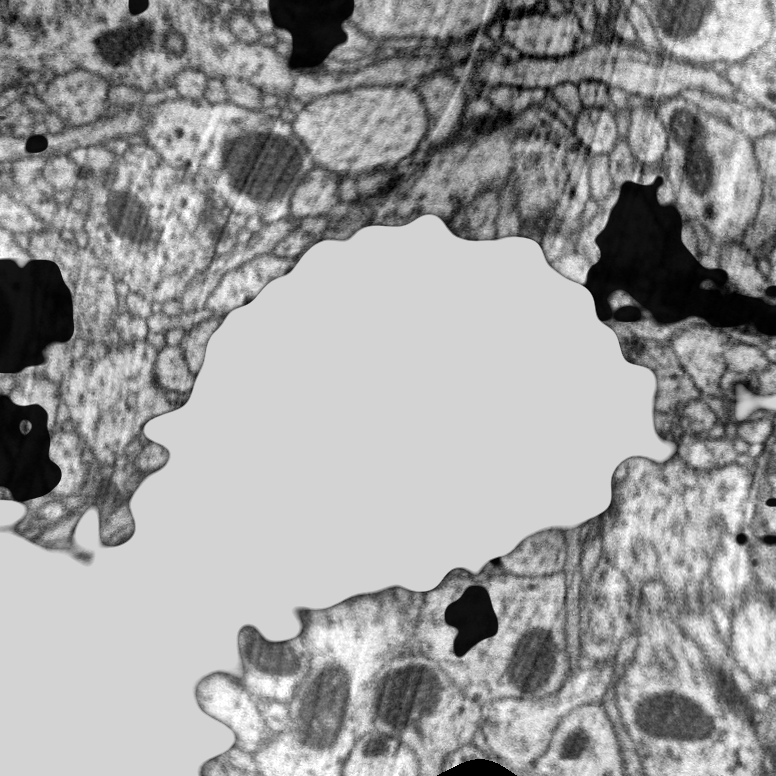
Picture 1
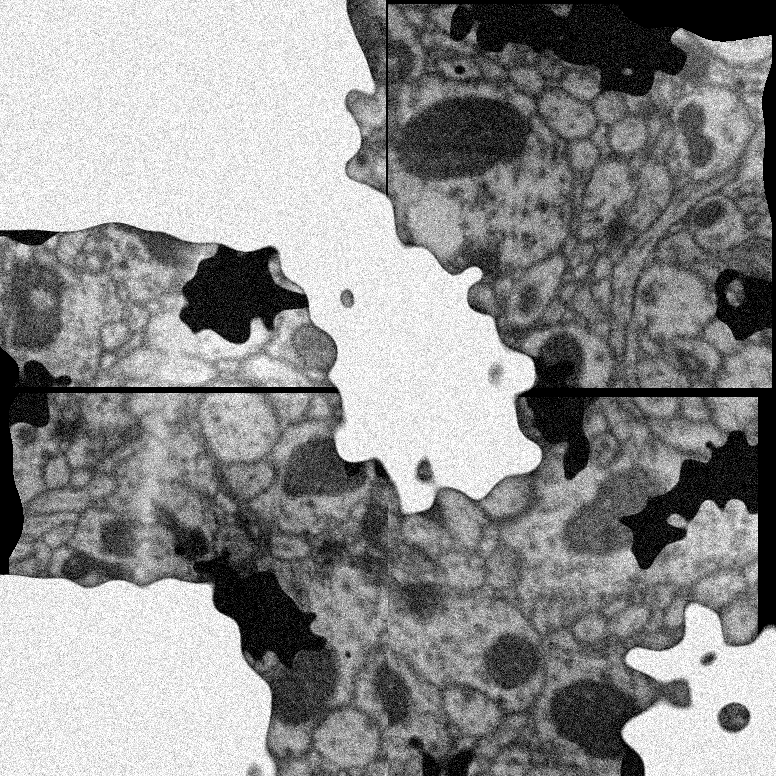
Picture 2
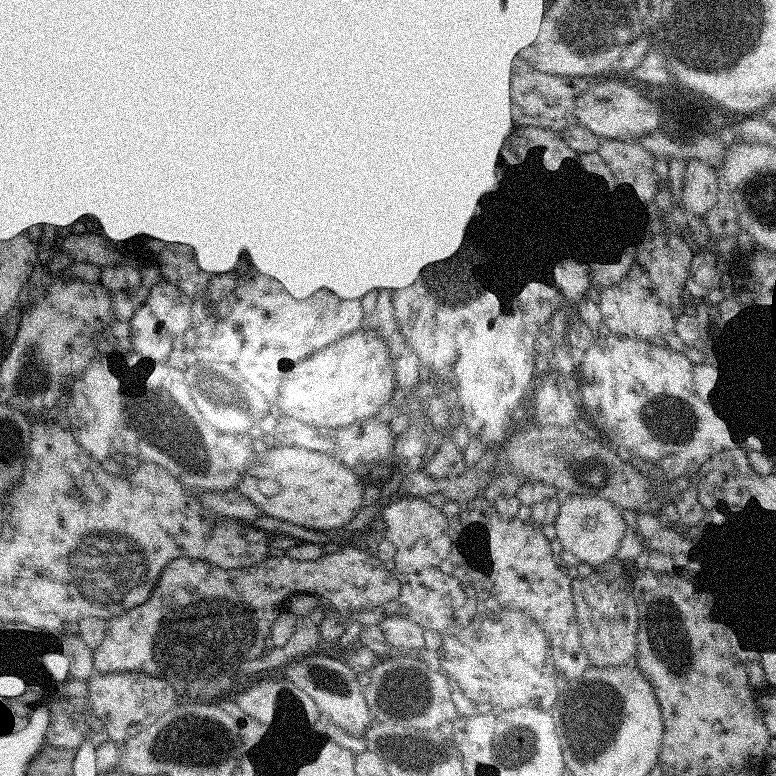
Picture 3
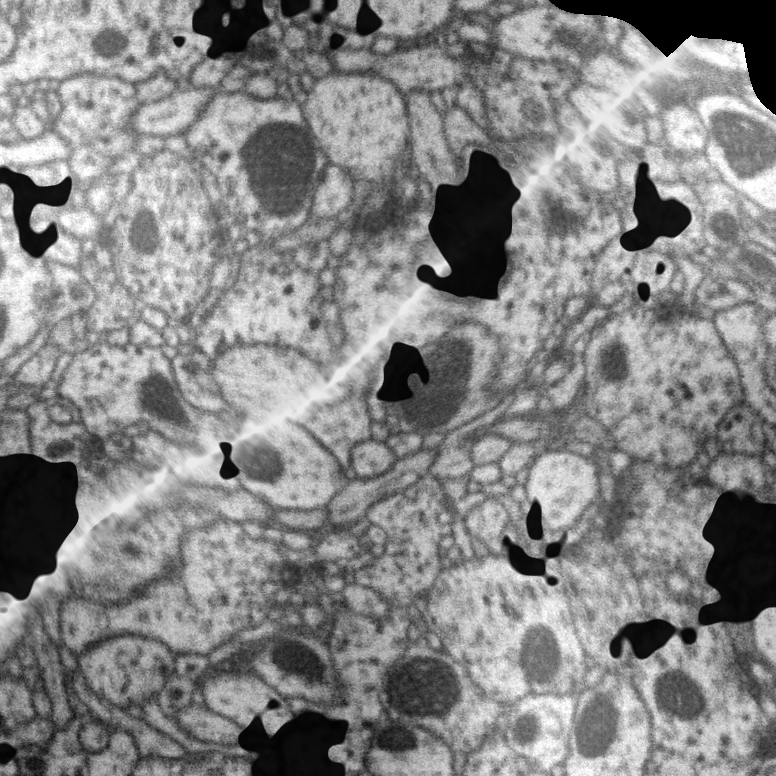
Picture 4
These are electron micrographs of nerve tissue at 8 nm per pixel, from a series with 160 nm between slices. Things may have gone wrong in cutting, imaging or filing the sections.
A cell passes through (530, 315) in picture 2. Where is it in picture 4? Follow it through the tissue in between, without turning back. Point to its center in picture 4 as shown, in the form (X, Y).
(616, 260)

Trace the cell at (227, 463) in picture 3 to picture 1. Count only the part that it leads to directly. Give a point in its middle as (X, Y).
(109, 400)

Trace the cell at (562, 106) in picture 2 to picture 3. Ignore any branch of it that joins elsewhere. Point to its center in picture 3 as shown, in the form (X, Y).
(636, 177)

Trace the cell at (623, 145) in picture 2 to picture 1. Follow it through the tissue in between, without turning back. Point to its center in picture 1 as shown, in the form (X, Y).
(647, 136)

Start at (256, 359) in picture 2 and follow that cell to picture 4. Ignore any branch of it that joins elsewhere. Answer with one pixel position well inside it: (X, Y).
(368, 460)

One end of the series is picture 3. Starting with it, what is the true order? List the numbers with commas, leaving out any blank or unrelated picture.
3, 4, 1, 2

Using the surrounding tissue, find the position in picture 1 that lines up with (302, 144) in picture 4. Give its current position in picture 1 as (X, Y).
(298, 155)

